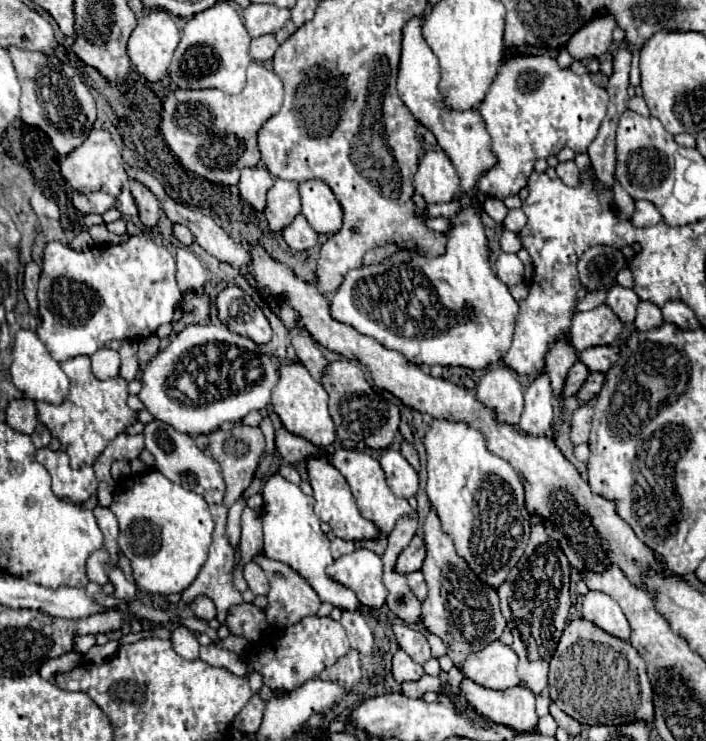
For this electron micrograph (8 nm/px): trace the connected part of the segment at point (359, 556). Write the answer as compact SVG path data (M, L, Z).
M359 548L327 566L327 576L353 590L361 606L377 610L387 598L387 588L381 582L381 570L381 558L367 548Z

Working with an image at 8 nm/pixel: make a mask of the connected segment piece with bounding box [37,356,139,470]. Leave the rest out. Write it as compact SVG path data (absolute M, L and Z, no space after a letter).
M77 356L77 360L65 360L61 362L63 372L71 380L71 394L69 398L59 404L45 404L37 402L37 410L41 416L41 424L47 426L51 436L59 440L61 450L69 456L71 466L79 470L85 464L95 464L95 460L101 456L105 446L119 434L125 432L131 424L139 422L137 412L133 412L125 400L127 400L127 380L121 376L115 376L111 380L97 380L91 372L89 356Z

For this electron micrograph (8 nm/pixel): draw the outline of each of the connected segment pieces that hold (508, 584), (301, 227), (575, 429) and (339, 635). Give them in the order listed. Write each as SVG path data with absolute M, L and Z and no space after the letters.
M541 518L531 520L531 538L521 562L509 572L507 580L497 588L501 598L501 612L513 634L511 648L519 656L519 676L525 686L539 694L547 686L549 660L557 648L557 642L567 624L567 614L571 608L569 598L569 562L565 554L543 530Z
M299 214L293 224L289 224L289 228L285 228L283 232L283 238L287 242L289 248L293 250L311 250L317 240L319 240L319 234L309 226L309 222Z
M579 406L573 412L573 416L571 416L571 432L569 432L569 440L571 440L573 446L587 442L589 430L591 430L591 416L593 416L591 406Z
M307 616L305 620L279 630L277 638L271 644L261 642L257 650L251 652L245 660L249 666L249 674L257 670L263 676L263 684L271 690L295 690L309 680L317 680L325 668L333 666L349 650L349 640L339 622L331 618Z

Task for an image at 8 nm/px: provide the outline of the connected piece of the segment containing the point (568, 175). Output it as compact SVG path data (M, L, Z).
M573 160L571 162L559 162L555 172L567 186L577 186L579 184L579 168L575 166Z

